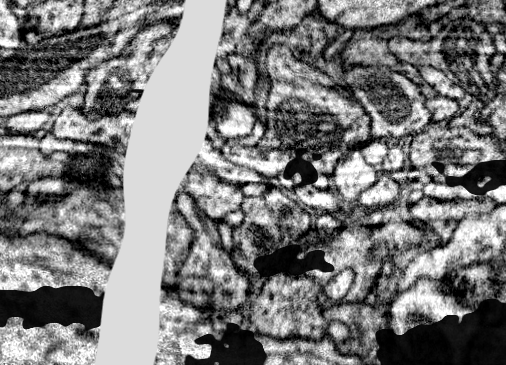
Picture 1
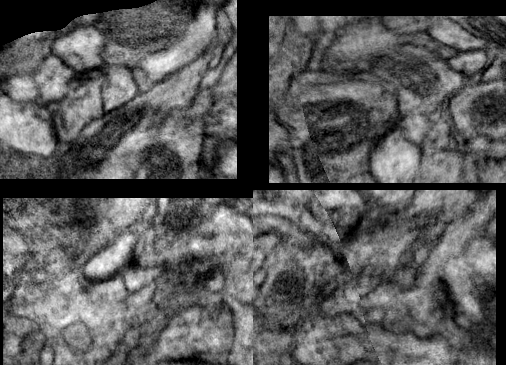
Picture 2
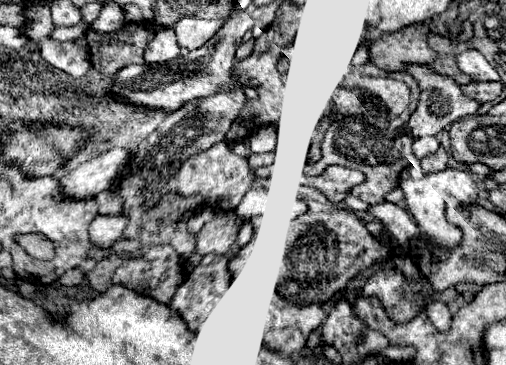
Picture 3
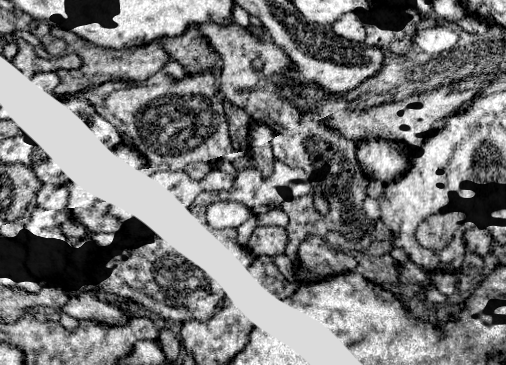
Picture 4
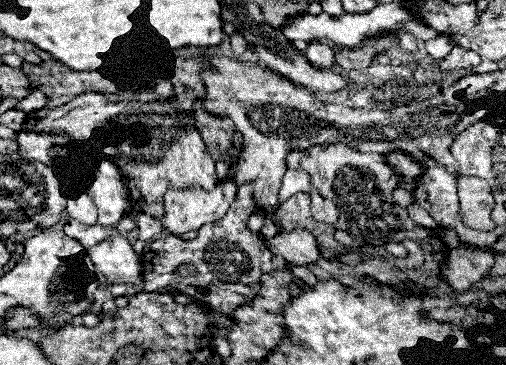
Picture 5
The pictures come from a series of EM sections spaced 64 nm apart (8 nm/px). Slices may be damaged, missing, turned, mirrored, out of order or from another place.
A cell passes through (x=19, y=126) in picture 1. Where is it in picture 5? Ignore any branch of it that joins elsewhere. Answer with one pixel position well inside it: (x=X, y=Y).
(x=403, y=164)

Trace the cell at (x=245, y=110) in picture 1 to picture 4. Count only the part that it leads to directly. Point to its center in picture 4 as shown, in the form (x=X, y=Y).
(x=260, y=137)

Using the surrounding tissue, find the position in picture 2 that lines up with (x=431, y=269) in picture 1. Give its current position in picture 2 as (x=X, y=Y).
(x=472, y=223)

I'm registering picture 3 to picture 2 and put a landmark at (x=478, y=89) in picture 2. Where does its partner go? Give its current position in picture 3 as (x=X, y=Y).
(x=484, y=119)

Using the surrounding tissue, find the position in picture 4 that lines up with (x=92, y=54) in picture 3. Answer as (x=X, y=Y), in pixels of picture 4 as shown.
(x=415, y=33)

